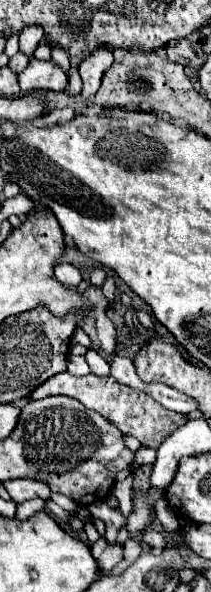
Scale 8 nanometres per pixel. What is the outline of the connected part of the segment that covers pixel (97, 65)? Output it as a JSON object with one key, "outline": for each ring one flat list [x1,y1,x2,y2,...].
{"outline":[[100,47,98,51,90,53,78,67,80,71,80,77,82,77,82,97,86,101,92,101,94,95,98,93,100,89,100,83,102,83,102,75,104,71,108,71,108,67,112,65,112,51,106,49,106,47]]}

